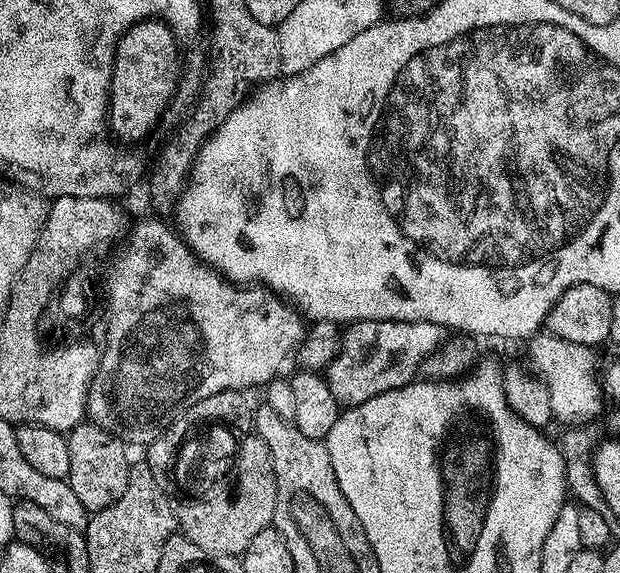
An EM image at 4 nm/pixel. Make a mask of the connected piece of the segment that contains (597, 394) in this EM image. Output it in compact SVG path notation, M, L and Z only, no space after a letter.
M549 331L539 332L529 338L530 357L534 360L537 372L551 396L551 411L553 416L559 421L563 421L563 426L582 426L587 422L597 422L602 416L602 399L604 400L604 385L600 380L600 369L598 373L598 361L594 358L595 350L589 344L577 339L567 339L562 335L555 335Z

